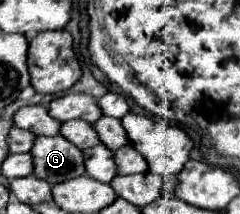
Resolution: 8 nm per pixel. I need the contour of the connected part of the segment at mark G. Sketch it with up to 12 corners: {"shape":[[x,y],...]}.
{"shape":[[38,136],[34,174],[50,186],[84,176],[84,152]]}

